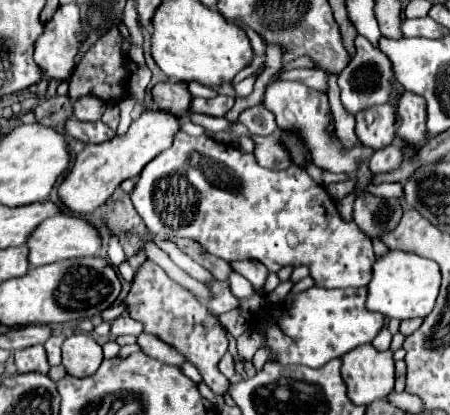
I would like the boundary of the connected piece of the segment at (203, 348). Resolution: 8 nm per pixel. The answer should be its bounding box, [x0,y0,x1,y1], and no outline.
[125,260,229,394]

